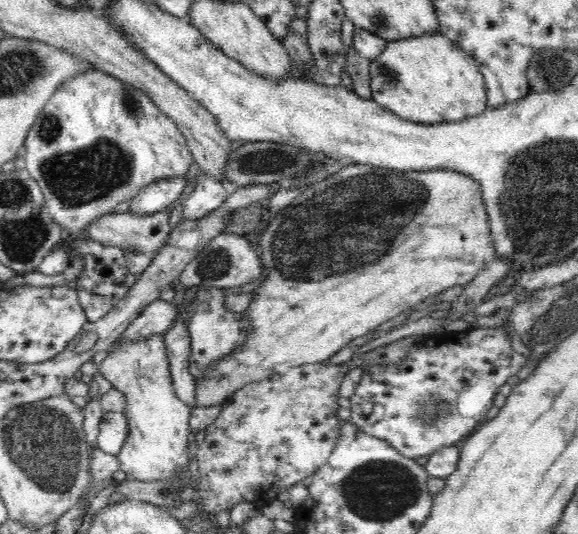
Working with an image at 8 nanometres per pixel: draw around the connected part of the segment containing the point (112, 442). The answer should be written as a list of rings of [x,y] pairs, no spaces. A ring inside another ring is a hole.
[[[105,412],[100,424],[97,446],[108,455],[118,455],[128,438],[128,420],[120,412]]]

